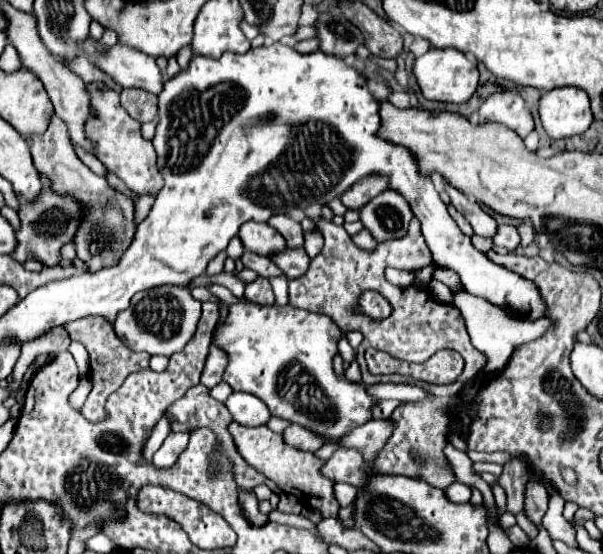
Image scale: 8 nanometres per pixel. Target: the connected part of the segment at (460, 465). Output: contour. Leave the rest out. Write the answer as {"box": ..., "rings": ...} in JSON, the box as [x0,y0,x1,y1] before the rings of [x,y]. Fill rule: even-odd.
{"box":[444,442,498,514],"rings":[[[450,442],[446,445],[444,453],[451,464],[456,479],[468,486],[473,486],[482,492],[484,496],[484,506],[488,508],[488,514],[496,514],[498,510],[494,508],[494,496],[490,486],[482,480],[481,476],[473,470],[473,462],[465,452],[457,450]]]}

